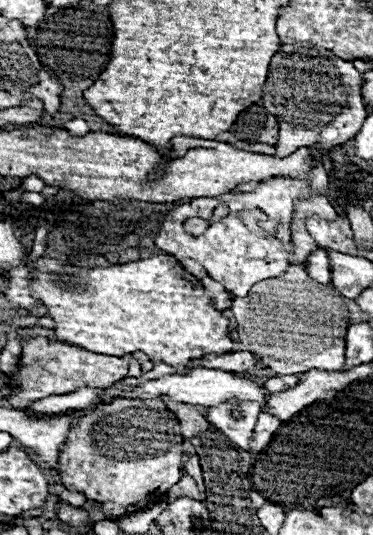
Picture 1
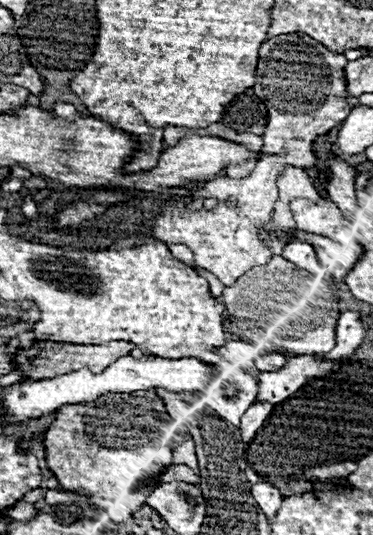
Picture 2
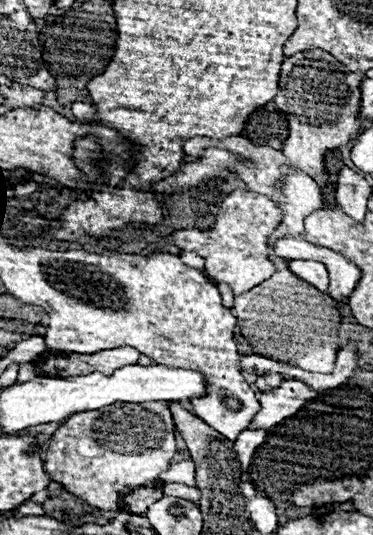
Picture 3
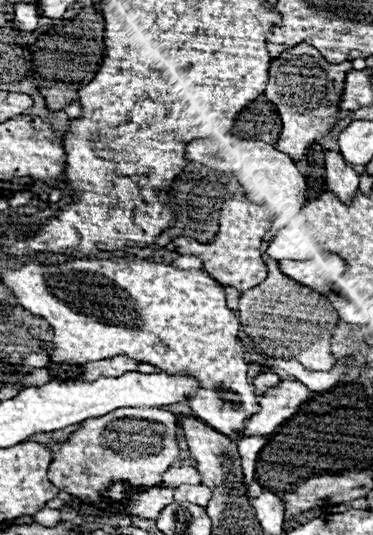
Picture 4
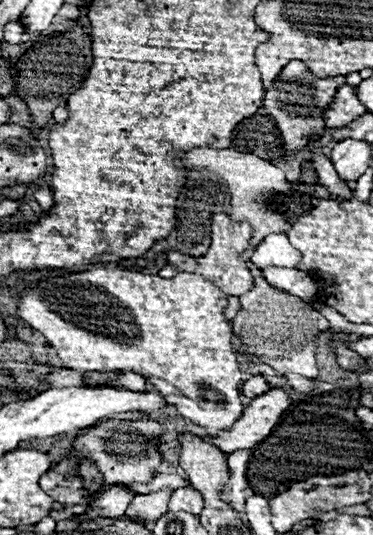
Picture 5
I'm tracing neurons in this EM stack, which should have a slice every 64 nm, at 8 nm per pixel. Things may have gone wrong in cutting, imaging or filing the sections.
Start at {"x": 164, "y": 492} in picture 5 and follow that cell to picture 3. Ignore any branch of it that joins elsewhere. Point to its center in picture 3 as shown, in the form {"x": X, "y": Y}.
{"x": 137, "y": 501}

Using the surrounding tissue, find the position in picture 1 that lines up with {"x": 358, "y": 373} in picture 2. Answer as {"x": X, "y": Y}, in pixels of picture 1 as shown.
{"x": 363, "y": 392}

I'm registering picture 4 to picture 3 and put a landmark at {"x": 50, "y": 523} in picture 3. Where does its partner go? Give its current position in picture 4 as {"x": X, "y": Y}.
{"x": 60, "y": 532}

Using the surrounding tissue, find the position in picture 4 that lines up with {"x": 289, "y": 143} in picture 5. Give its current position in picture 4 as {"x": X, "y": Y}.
{"x": 293, "y": 129}

